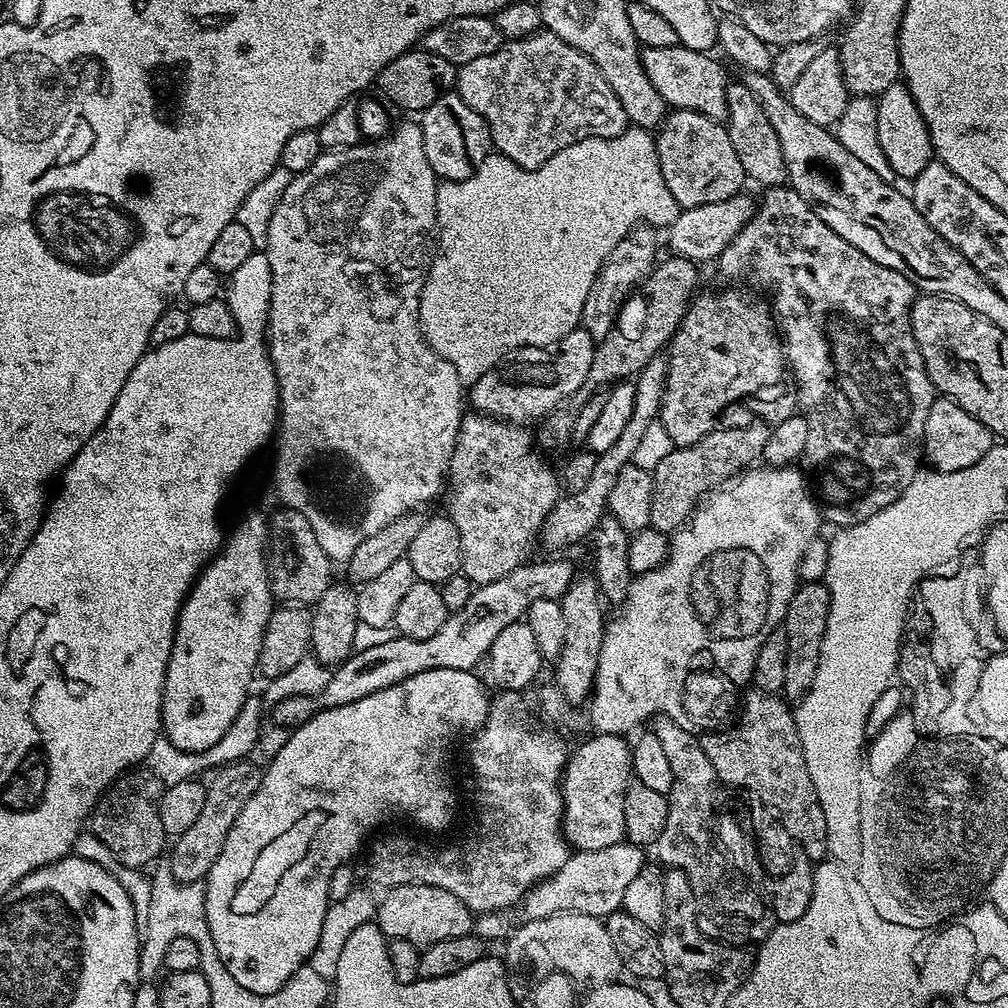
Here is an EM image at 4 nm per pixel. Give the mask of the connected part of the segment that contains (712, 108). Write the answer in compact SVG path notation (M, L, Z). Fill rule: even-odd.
M680 44L644 48L640 61L650 78L654 90L663 98L669 109L689 108L706 114L712 120L723 121L728 114L728 86L730 77L724 68L715 60L715 55L690 50Z

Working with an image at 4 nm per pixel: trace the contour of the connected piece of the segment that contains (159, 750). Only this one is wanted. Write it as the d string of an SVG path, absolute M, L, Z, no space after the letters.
M256 692L249 693L246 701L242 704L242 710L238 712L238 716L234 718L234 722L230 724L230 728L226 730L226 734L222 736L210 747L209 750L202 752L190 752L180 750L174 746L165 735L159 736L150 748L147 754L145 765L154 775L159 778L165 787L177 785L179 782L195 779L206 769L221 768L225 764L231 764L236 760L247 759L257 749L260 741L260 731L264 725L264 704L265 699L256 695Z

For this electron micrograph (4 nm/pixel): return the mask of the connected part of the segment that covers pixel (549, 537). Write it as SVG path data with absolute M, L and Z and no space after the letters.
M659 355L650 358L650 362L646 362L644 369L635 376L634 414L630 414L630 422L626 422L626 430L622 430L621 436L607 450L598 453L594 462L594 475L590 477L590 482L586 482L584 489L561 495L548 517L544 519L544 525L540 527L539 539L552 551L549 553L559 553L556 552L559 548L568 548L579 540L587 541L595 533L598 522L608 512L610 490L618 479L622 466L632 463L634 449L638 447L638 441L642 439L643 432L650 425L657 423L667 373L667 359Z

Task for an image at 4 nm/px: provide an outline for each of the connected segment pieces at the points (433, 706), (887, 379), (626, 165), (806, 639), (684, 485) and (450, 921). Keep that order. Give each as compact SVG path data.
M426 670L422 674L414 674L414 678L406 678L406 682L398 682L386 690L378 690L378 694L358 698L358 702L350 702L337 708L320 708L306 723L299 725L289 735L286 746L282 746L282 750L278 750L278 754L267 761L268 768L266 764L258 790L254 790L246 806L242 806L242 814L238 814L234 826L230 826L230 834L226 834L226 846L222 846L222 854L218 854L218 862L214 862L207 874L207 883L204 884L206 922L210 926L214 946L218 946L218 958L222 958L226 970L230 970L230 975L234 977L234 982L238 982L238 986L246 986L246 990L254 994L274 994L274 990L281 988L290 974L294 974L294 970L309 963L311 952L318 946L323 919L326 918L330 905L330 878L334 870L338 870L338 866L353 859L351 856L363 846L364 839L379 826L380 820L408 815L418 827L436 832L455 818L456 792L448 781L448 759L452 756L452 743L463 732L479 733L488 720L490 695L488 696L484 685L485 681L472 670Z
M768 186L763 189L763 192L764 197L759 197L750 222L746 222L746 226L742 226L742 230L736 235L734 242L730 242L730 246L726 246L726 250L718 258L720 276L724 280L749 280L750 283L757 284L760 288L772 284L770 311L774 317L775 327L782 333L787 363L790 365L791 371L792 368L796 371L794 400L798 408L800 404L799 411L806 422L803 467L818 493L823 519L827 523L829 520L830 523L836 524L832 526L857 524L870 518L870 514L878 514L878 510L894 503L902 494L902 490L906 490L906 486L910 486L910 482L922 468L926 414L930 414L930 406L938 399L938 393L932 386L931 378L926 374L926 366L922 362L922 354L918 350L918 342L914 338L912 329L912 304L916 301L918 289L911 280L898 274L898 270L890 270L890 266L882 266L878 262L874 262L874 258L866 258L866 254L862 254L862 250L850 246L850 242L846 242L846 238L838 238L838 234L834 234L834 230L830 230L830 226L826 226L826 222L822 222L822 218L818 218L815 210L791 186Z
M629 126L621 136L606 138L586 138L582 142L574 142L574 146L566 146L566 150L558 150L554 158L547 160L537 168L523 168L510 158L499 154L490 154L476 168L476 173L465 180L440 180L436 186L436 226L438 243L434 248L432 263L428 266L428 274L424 277L422 294L420 295L420 333L426 342L439 356L446 358L454 370L458 370L458 378L465 385L471 386L482 374L497 367L505 358L511 357L519 348L545 348L547 344L558 342L570 330L581 327L582 306L586 306L586 294L590 294L590 286L594 286L596 275L601 266L610 258L610 250L626 238L631 228L643 222L657 230L667 229L678 218L681 206L674 202L674 194L666 186L666 178L662 178L662 166L658 166L658 150L656 137L647 128Z
M822 582L801 583L784 615L786 634L786 682L783 695L789 701L799 702L810 690L814 674L818 674L818 662L822 654L822 638L826 634L826 618L830 614L830 590Z
M764 422L748 424L745 428L723 428L717 426L711 432L705 434L698 442L694 442L685 448L673 447L662 462L651 472L654 482L654 502L650 502L650 525L660 532L673 533L676 529L687 524L692 513L696 511L696 505L708 495L714 488L733 479L741 470L755 465L763 457L764 447L768 441L769 425Z
M411 884L387 889L379 897L374 923L388 940L405 940L423 950L434 942L442 942L442 938L469 935L474 928L474 913L461 900L454 898L450 890L442 890L438 886Z

